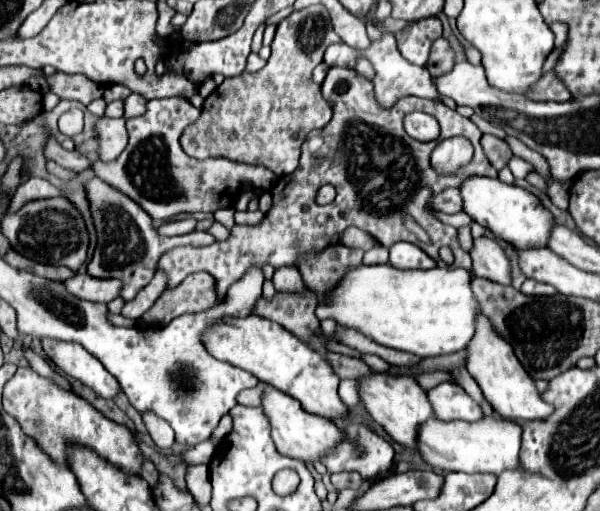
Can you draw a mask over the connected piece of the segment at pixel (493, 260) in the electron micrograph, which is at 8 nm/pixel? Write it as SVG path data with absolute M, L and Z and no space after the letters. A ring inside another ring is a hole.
M492 238L474 240L474 248L470 250L474 276L510 286L512 284L512 266L510 258L504 254L500 244Z

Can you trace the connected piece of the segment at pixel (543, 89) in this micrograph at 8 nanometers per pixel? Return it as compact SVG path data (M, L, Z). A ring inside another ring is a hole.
M548 70L542 80L536 84L536 88L532 88L532 92L528 94L532 100L552 100L552 102L568 102L570 94L564 86L564 82L556 76L556 70Z

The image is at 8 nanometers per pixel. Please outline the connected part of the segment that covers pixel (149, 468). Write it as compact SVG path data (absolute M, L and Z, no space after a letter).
M146 460L144 466L142 466L142 478L144 478L150 486L154 486L156 482L160 482L160 474L158 474L158 470L154 468L154 464L152 464L150 460Z

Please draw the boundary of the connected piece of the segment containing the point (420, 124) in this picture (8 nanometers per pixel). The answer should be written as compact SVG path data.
M410 112L408 116L404 116L404 128L410 137L420 142L437 140L440 135L437 120L424 112Z

